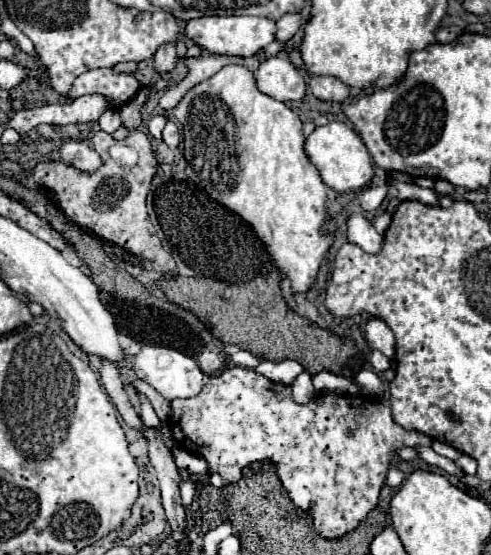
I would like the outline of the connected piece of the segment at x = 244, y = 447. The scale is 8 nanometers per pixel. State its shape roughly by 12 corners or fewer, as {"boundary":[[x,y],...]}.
{"boundary":[[253,369],[173,399],[177,445],[227,483],[273,461],[325,539],[377,505],[393,450],[431,446],[367,397]]}

